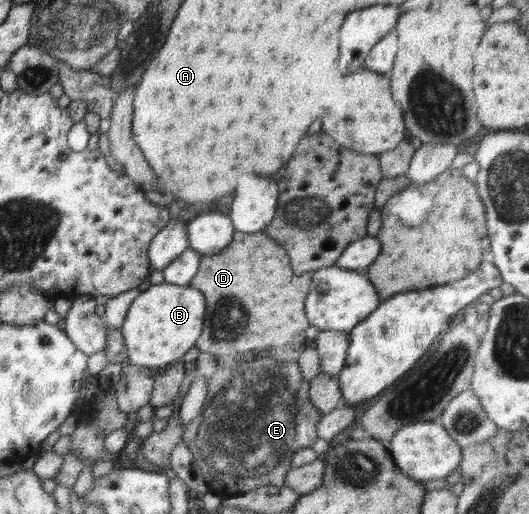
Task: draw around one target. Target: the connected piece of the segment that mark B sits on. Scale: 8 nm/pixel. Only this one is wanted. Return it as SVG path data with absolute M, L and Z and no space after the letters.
M165 281L150 285L148 289L140 292L132 301L120 328L129 364L144 368L164 367L182 358L201 335L204 310L204 294L190 285L175 285Z

